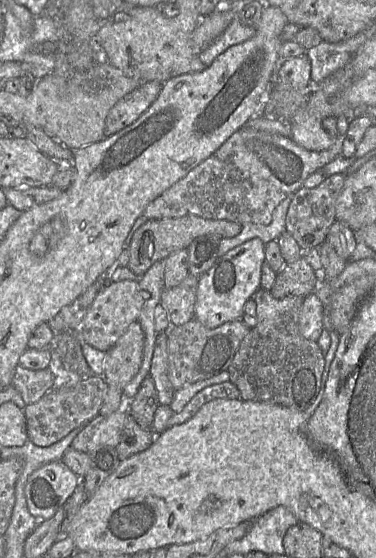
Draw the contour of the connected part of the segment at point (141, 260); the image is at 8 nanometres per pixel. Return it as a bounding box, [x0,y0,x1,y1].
[127,215,242,276]

